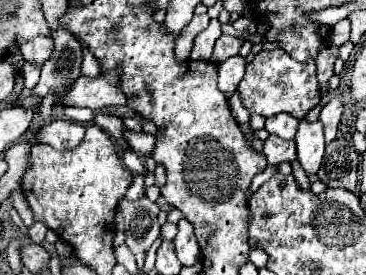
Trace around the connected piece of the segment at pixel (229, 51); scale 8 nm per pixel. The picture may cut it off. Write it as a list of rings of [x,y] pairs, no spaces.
[[[221,36],[217,42],[215,42],[215,48],[213,48],[213,56],[211,60],[215,64],[221,64],[225,62],[227,58],[235,56],[243,46],[243,40],[241,38],[235,38],[235,36]]]

